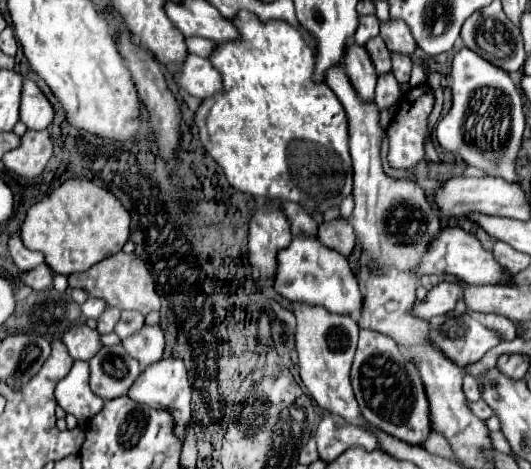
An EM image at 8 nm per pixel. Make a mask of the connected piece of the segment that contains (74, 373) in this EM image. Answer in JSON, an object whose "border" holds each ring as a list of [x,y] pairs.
{"border":[[[75,362],[71,372],[57,384],[55,390],[57,404],[67,412],[73,414],[81,428],[103,408],[103,400],[89,388],[87,378],[87,362]]]}

